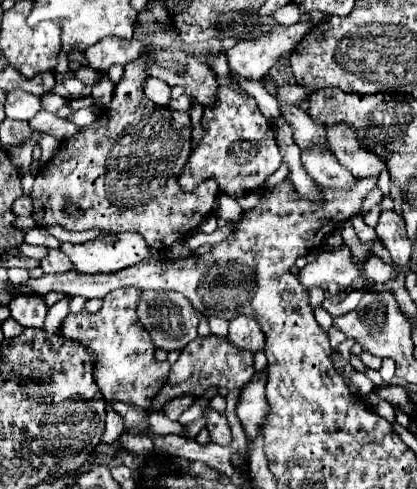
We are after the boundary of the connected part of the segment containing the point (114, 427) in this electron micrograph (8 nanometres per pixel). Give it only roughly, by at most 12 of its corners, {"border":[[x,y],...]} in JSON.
{"border":[[107,404],[103,442],[113,442],[123,432],[123,418]]}

